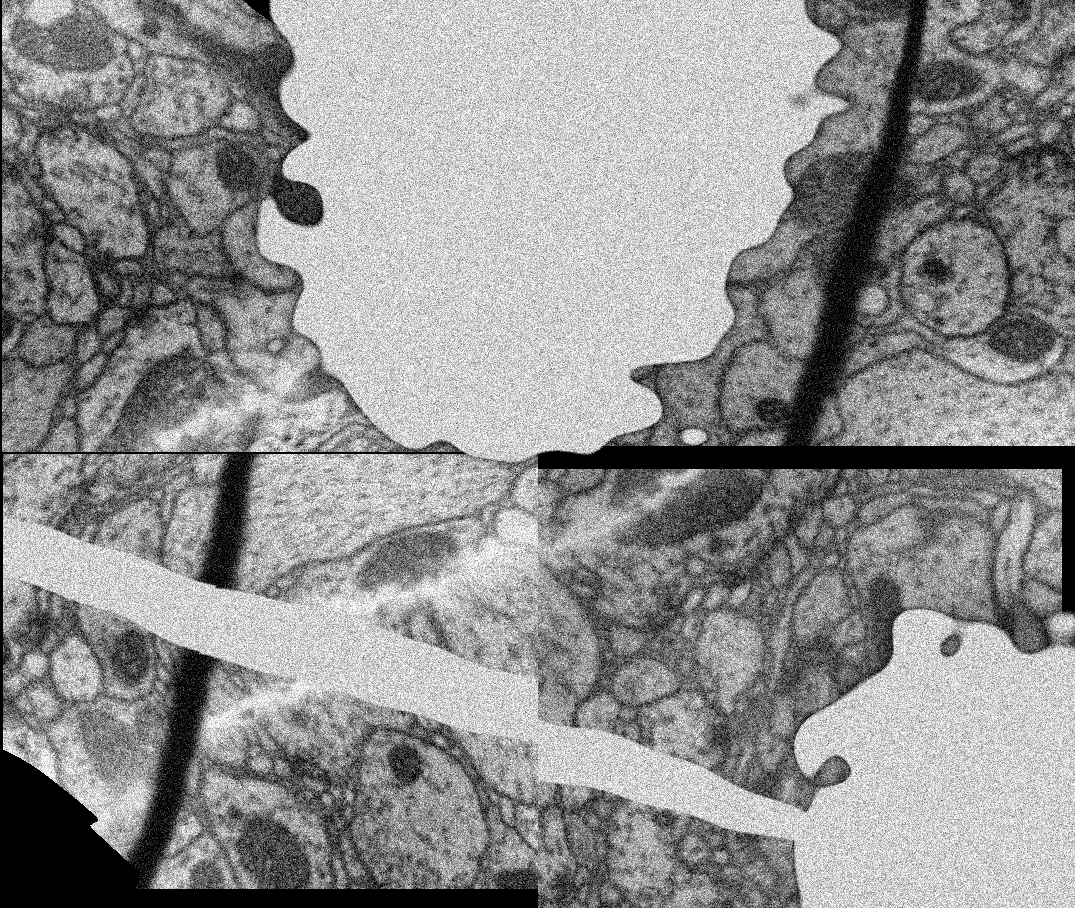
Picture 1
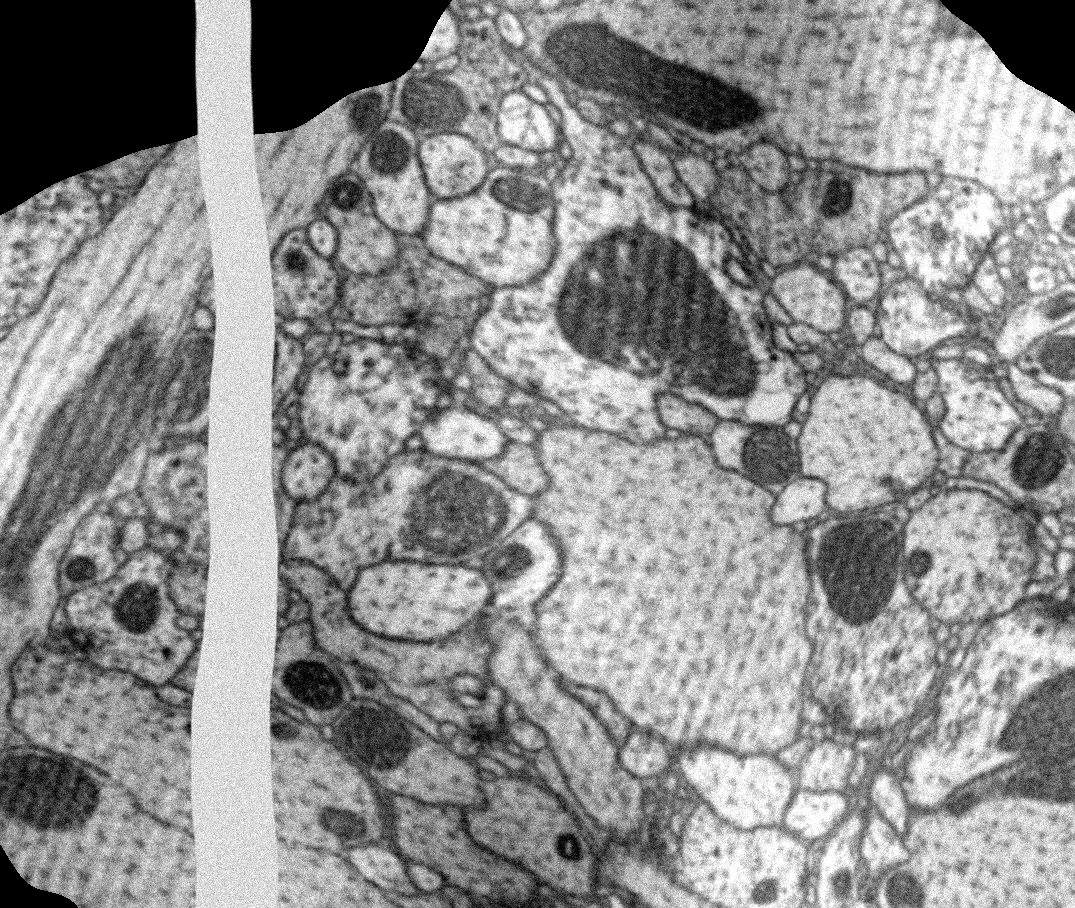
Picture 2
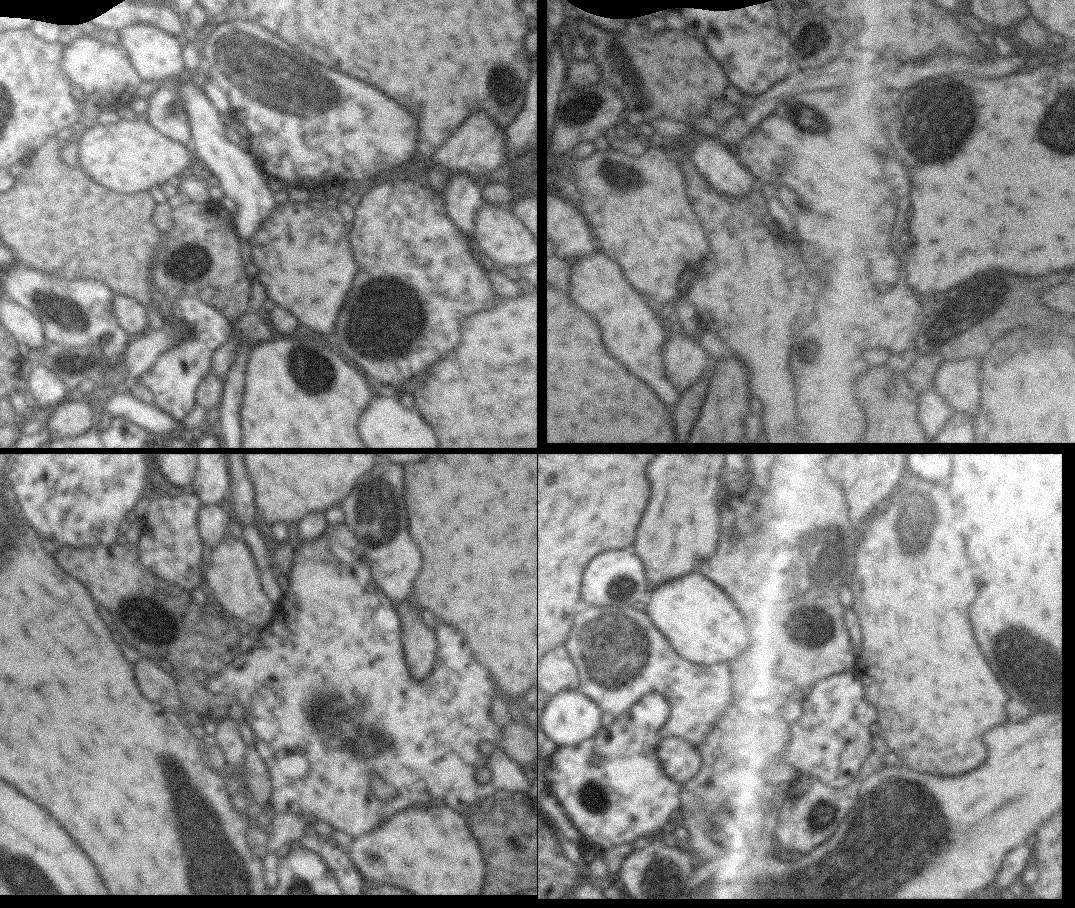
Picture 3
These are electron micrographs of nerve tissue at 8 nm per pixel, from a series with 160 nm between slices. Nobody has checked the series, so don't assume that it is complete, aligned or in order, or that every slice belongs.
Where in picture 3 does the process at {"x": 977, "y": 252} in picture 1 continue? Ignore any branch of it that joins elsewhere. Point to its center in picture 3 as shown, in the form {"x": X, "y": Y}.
{"x": 696, "y": 620}

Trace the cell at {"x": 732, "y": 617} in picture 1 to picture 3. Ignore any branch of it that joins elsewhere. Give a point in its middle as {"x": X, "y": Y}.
{"x": 233, "y": 579}

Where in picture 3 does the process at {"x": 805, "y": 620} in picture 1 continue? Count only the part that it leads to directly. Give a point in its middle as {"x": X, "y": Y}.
{"x": 158, "y": 686}

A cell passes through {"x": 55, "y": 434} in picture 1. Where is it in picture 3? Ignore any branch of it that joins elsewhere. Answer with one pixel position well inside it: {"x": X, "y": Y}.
{"x": 419, "y": 642}

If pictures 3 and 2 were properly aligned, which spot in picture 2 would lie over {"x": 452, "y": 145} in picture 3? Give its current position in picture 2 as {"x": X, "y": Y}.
{"x": 895, "y": 798}

